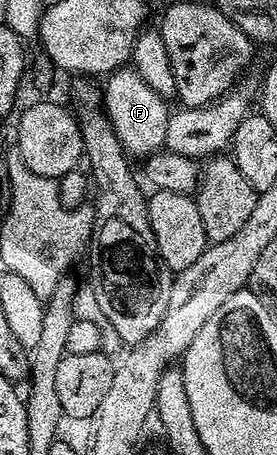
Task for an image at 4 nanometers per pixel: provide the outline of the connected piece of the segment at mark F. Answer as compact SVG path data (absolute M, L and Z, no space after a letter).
M121 68L107 75L102 86L102 106L116 133L116 139L122 144L124 153L133 159L143 160L150 154L164 149L166 140L166 124L170 113L169 103L135 68Z

